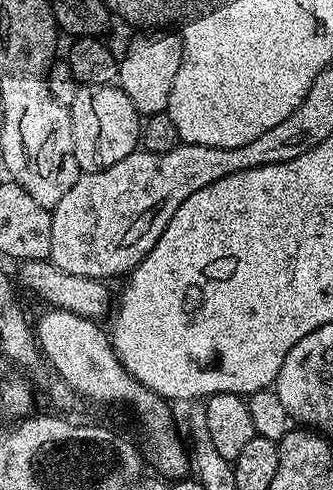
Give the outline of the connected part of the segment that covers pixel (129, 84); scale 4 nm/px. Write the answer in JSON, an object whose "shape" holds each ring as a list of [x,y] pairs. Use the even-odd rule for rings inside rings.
{"shape":[[[149,30],[145,36],[137,36],[125,48],[125,56],[120,57],[117,70],[119,87],[131,98],[135,110],[142,117],[156,112],[166,111],[171,98],[171,86],[175,86],[175,74],[179,74],[179,66],[183,58],[181,38],[173,30]]]}

